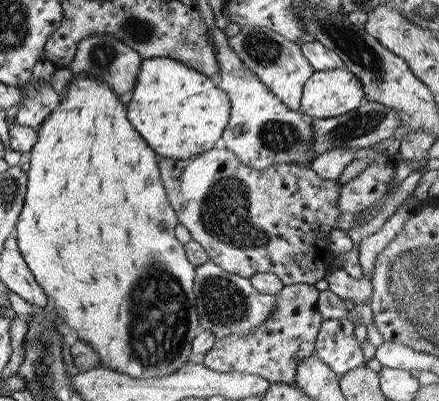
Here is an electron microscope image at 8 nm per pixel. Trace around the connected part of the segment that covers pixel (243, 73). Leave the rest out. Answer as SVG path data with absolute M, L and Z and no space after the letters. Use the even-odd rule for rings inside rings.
M207 28L207 34L213 40L218 61L216 86L221 88L230 101L228 123L220 138L224 149L232 152L235 158L250 168L262 170L276 163L309 166L314 154L310 154L312 139L312 117L289 110L264 86L258 77L239 61L237 54L231 50L228 37L223 29Z

